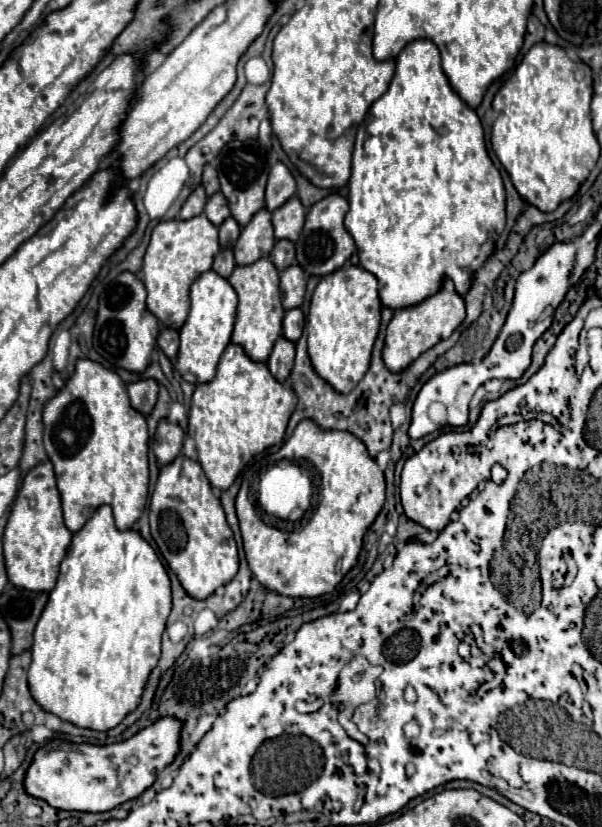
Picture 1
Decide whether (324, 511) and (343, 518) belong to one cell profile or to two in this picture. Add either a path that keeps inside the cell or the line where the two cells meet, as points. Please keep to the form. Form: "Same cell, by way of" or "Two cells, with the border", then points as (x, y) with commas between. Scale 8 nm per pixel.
Same cell, by way of (333, 521)

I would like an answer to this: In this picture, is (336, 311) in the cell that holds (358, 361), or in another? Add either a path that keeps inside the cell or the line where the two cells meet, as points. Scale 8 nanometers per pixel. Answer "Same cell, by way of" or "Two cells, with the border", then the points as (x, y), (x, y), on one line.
Same cell, by way of (343, 341)

